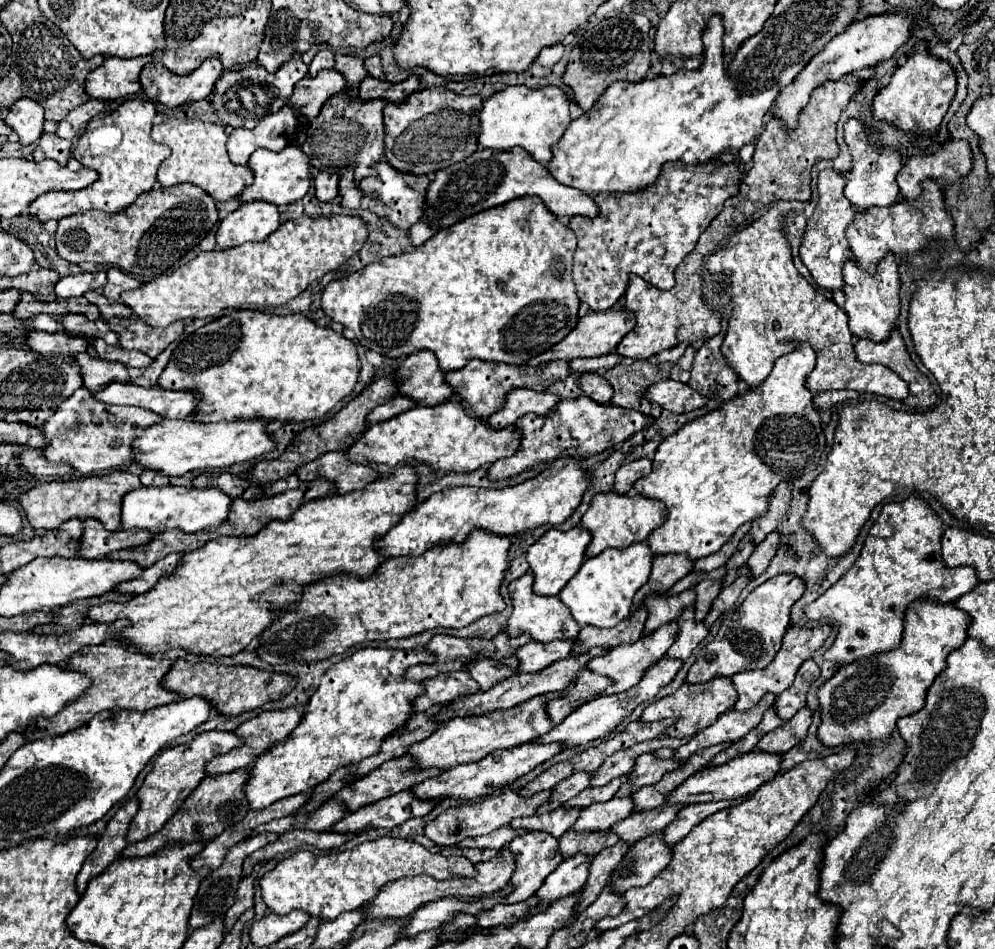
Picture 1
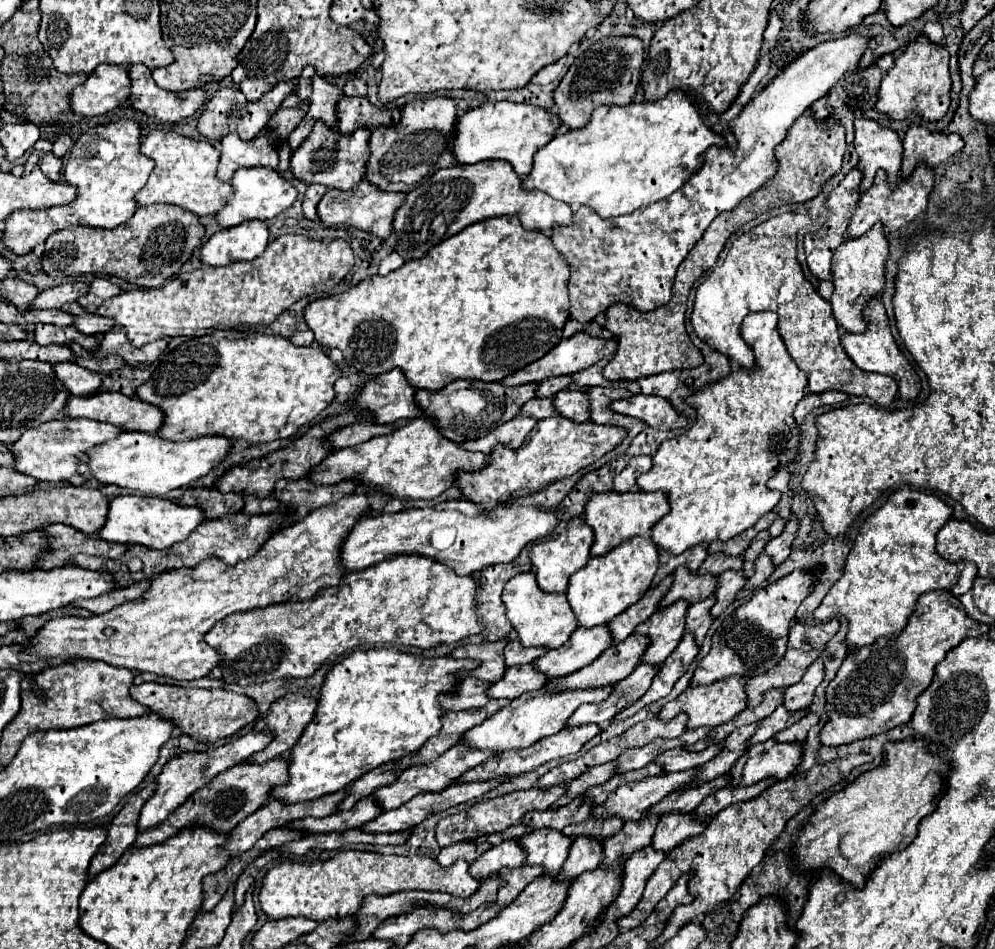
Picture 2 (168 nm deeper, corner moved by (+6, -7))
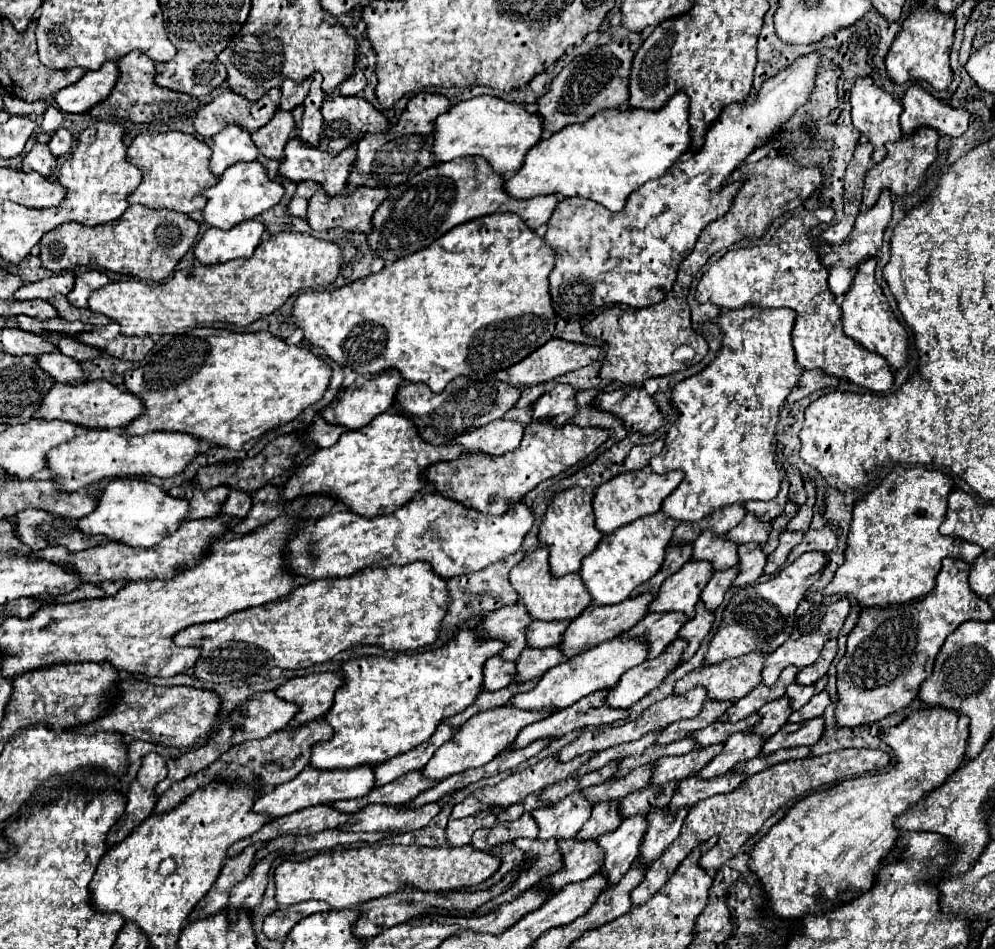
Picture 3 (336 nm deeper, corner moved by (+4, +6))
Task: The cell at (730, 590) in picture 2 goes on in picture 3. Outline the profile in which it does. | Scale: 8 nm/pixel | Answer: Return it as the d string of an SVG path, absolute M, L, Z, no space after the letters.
M746 543L740 545L740 575L734 579L732 587L744 587L748 583L754 583L762 573L766 565L766 555L762 551L762 545Z

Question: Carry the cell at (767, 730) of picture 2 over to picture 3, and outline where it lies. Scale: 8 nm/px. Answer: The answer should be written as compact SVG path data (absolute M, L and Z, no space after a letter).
M792 683L788 687L788 691L786 691L786 695L792 697L792 709L804 707L812 699L812 695L816 695L816 693L818 693L816 685L808 685L806 687L806 685L798 685L798 683Z

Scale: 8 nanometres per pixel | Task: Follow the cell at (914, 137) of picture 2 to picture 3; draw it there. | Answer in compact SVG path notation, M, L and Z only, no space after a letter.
M910 85L902 99L904 111L900 115L902 133L910 135L918 127L928 125L940 135L960 137L968 129L970 113L964 107L950 107L948 103L932 97L920 85Z

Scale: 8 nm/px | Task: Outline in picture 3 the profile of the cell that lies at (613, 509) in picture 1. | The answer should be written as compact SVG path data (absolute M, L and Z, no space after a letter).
M650 469L626 471L626 473L616 475L608 483L604 483L600 489L596 489L596 495L594 495L596 527L608 535L622 525L628 525L640 517L650 515L650 513L656 513L662 507L662 501L680 485L682 479L684 479L684 471L680 471L680 469L662 473L662 475L658 475Z

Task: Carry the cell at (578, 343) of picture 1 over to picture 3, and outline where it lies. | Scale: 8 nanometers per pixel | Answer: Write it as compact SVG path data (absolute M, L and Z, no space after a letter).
M550 339L548 343L544 343L544 347L540 347L540 351L534 351L532 355L528 355L528 359L522 359L520 363L516 363L516 367L508 367L508 371L498 371L496 379L504 381L512 387L530 387L530 385L546 383L560 375L566 375L570 371L576 371L576 369L582 369L582 367L594 363L598 359L600 351L602 351L600 347L576 345L576 343L568 343L562 339Z

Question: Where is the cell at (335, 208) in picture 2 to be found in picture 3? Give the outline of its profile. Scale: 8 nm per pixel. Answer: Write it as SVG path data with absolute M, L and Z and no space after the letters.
M358 187L352 195L342 195L332 199L328 199L324 191L318 191L308 201L306 221L310 229L316 231L340 227L344 231L368 233L370 227L368 219L372 217L372 211L376 211L384 195L388 195L386 189L374 189L374 187Z

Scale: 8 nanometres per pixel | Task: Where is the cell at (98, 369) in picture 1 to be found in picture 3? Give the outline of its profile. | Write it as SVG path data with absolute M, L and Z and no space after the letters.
M58 351L38 355L36 361L38 361L40 369L44 373L48 373L52 379L56 379L58 383L66 383L66 385L84 383L84 371L82 371L80 363L76 363L74 359L68 359L66 355L60 355Z

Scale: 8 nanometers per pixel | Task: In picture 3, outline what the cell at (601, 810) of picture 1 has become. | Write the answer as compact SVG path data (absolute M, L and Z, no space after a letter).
M718 743L718 745L710 745L710 747L698 747L686 755L674 755L674 757L658 759L654 763L654 775L652 775L650 783L662 785L668 781L686 779L688 775L694 775L700 769L704 769L722 751L722 747L724 745Z

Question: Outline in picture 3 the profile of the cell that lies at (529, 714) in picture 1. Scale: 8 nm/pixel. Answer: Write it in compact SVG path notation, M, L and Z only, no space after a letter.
M614 637L608 641L602 641L598 645L594 645L592 649L586 649L574 657L570 657L566 663L552 667L550 671L544 673L544 677L540 679L540 683L526 693L518 693L516 697L512 697L512 701L508 705L520 707L520 709L530 709L530 711L538 711L538 709L548 709L548 707L556 707L556 709L564 709L570 707L572 703L580 701L582 697L600 691L600 689L608 689L614 687L620 679L620 675L624 675L624 671L636 667L638 663L644 663L644 659L648 659L648 643L640 637L630 639L630 637Z

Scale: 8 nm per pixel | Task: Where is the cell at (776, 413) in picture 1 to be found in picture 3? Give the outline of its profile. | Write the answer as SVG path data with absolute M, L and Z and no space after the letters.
M754 305L724 311L714 319L722 333L722 347L716 359L702 373L674 385L670 401L678 413L678 419L666 433L664 451L650 461L650 469L656 473L666 473L670 469L682 469L686 473L684 481L662 503L662 511L668 517L696 523L726 505L746 503L750 499L772 501L778 495L780 469L774 461L776 455L770 451L770 443L776 433L780 407L804 371L794 359L794 321L796 313L792 309L762 309Z

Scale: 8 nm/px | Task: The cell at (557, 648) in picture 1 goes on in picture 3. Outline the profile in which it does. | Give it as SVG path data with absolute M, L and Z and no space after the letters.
M646 591L642 595L636 595L636 597L630 597L626 599L624 603L616 603L612 607L604 607L604 605L590 605L580 617L576 617L570 627L566 629L564 633L564 641L560 643L560 649L572 657L574 653L580 653L580 651L586 651L588 647L596 645L596 643L602 643L606 639L612 639L624 631L628 631L630 627L634 627L642 617L648 615L648 605L652 603L652 593Z

